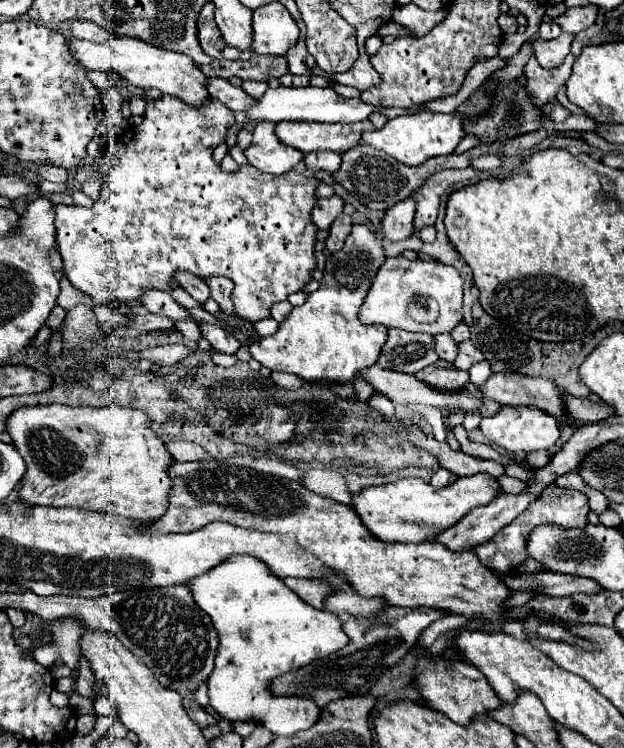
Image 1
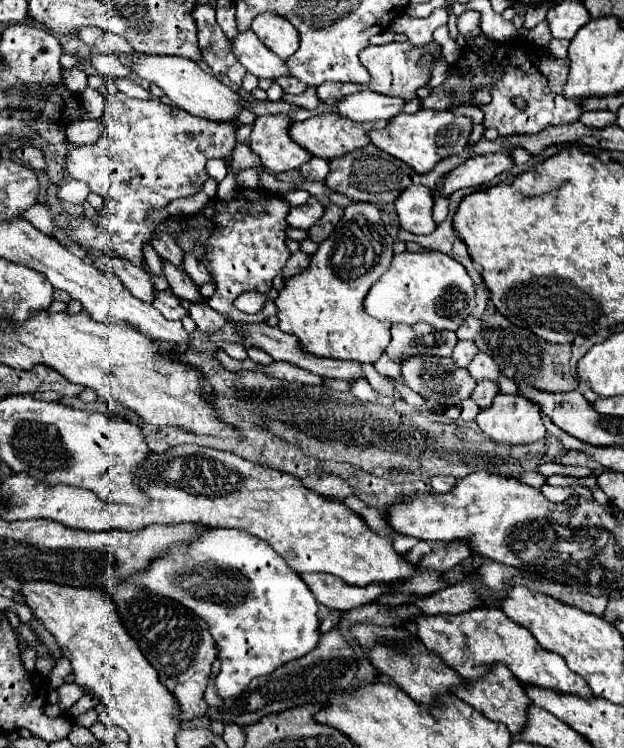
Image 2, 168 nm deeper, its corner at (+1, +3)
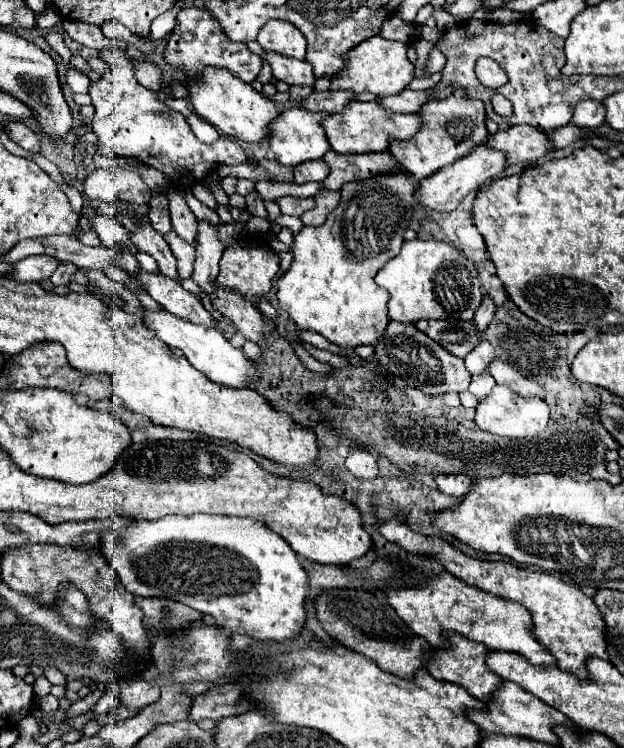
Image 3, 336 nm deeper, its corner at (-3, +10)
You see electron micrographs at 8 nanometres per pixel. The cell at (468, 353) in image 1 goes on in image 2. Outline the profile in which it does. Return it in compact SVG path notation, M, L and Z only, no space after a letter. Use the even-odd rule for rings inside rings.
M478 353L478 355L474 357L474 361L468 365L468 373L470 373L474 379L488 379L488 381L498 383L500 367L498 367L486 353Z

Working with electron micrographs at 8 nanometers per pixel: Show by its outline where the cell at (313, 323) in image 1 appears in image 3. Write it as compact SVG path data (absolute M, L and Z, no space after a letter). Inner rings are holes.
M374 176L372 180L362 180L360 184L344 184L340 190L342 200L338 208L328 216L322 226L304 226L292 244L292 266L290 270L278 278L278 306L286 310L294 324L302 330L314 330L322 334L336 346L356 348L356 346L376 346L384 336L384 328L388 326L388 292L376 286L374 276L378 270L392 260L402 248L402 232L410 224L410 214L416 208L412 198L418 182L404 176Z

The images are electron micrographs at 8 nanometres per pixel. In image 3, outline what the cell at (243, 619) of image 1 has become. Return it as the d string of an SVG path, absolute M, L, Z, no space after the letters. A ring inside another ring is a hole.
M166 516L156 522L138 522L124 528L124 544L116 544L116 532L104 536L104 554L124 588L134 596L168 596L202 614L210 614L228 632L250 636L258 642L288 642L302 634L306 622L308 574L288 542L264 522L234 516Z

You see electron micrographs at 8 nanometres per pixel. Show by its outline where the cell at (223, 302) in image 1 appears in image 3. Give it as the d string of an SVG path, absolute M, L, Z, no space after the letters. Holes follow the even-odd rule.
M168 190L166 196L168 196L168 202L170 202L170 218L172 218L174 232L176 232L184 242L196 244L198 218L190 212L190 208L186 206L186 200L184 200L184 196L180 196L180 192Z

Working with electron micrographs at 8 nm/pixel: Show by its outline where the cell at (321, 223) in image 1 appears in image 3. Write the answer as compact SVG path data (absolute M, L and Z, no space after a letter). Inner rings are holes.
M284 196L278 200L278 206L282 210L282 214L286 216L302 216L302 212L312 210L316 206L316 202L312 198L292 198L292 196Z

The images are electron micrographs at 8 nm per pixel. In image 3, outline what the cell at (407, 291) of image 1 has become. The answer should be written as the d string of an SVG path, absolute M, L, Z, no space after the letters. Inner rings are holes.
M442 240L404 242L400 254L392 258L374 280L390 294L390 320L404 324L414 324L422 318L472 320L476 308L482 302L482 288L476 266L456 246Z

